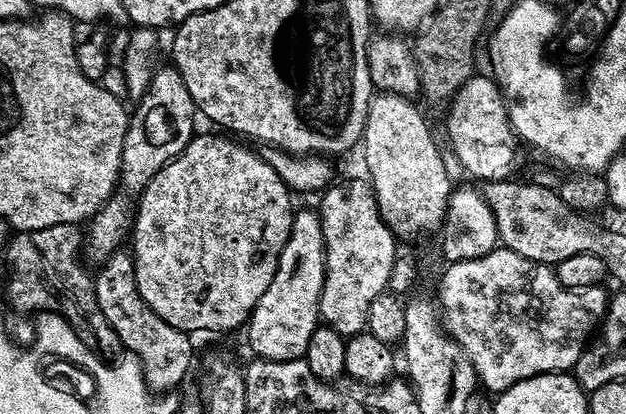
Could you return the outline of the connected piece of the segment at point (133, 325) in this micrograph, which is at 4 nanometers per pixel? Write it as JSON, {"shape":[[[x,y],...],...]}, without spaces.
{"shape":[[[125,250],[115,251],[102,263],[94,275],[98,306],[123,341],[123,350],[130,352],[143,365],[143,379],[152,392],[171,392],[183,382],[191,370],[191,338],[185,330],[173,328],[147,304],[136,284],[135,264]]]}

